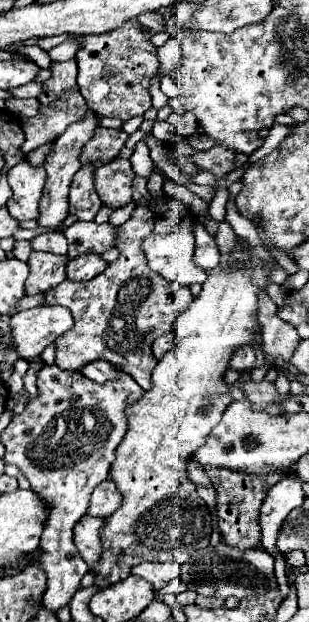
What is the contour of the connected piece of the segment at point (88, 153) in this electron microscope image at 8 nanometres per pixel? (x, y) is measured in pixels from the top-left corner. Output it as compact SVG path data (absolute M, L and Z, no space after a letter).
M98 127L94 131L94 137L84 145L80 161L84 163L94 163L94 161L112 161L118 153L120 147L126 143L128 133L124 133L122 129L104 129Z

